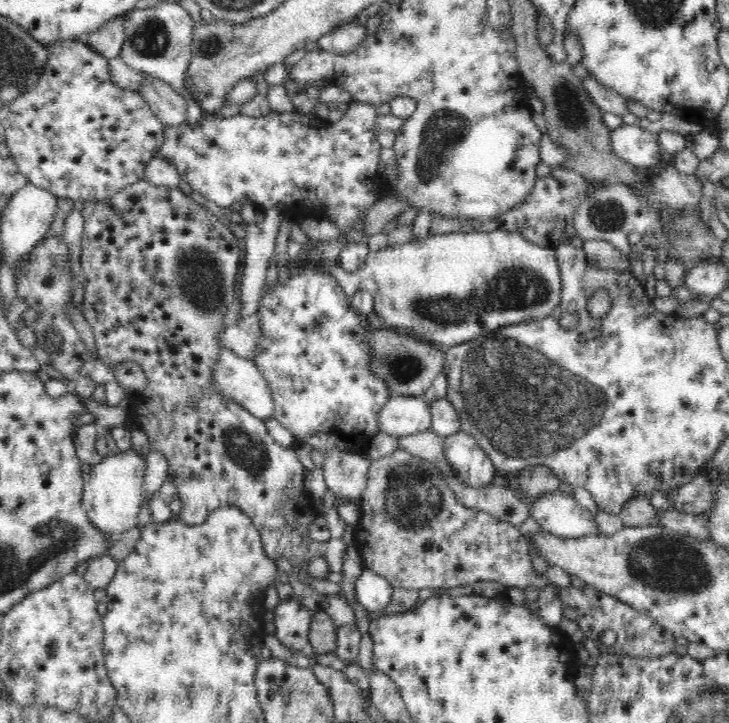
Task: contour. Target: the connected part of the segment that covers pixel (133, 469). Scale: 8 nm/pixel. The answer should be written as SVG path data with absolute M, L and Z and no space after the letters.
M130 448L119 454L109 452L100 463L90 466L90 474L83 483L82 506L102 535L117 539L129 529L140 526L138 516L144 493L145 458Z

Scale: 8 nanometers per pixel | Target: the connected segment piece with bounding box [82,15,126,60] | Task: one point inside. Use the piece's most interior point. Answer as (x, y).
(108, 41)

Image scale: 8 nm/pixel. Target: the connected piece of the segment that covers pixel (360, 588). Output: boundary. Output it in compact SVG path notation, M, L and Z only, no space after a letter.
M363 568L360 575L356 580L356 601L369 612L386 608L392 601L391 583L370 569Z

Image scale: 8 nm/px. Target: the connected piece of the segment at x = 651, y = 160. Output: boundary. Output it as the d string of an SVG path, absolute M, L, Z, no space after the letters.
M622 123L611 130L611 149L618 158L636 168L647 169L660 162L657 134L637 125Z

